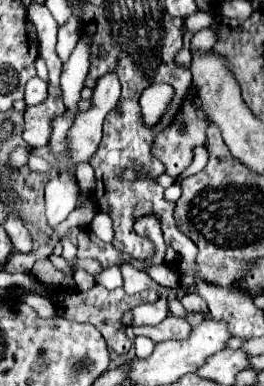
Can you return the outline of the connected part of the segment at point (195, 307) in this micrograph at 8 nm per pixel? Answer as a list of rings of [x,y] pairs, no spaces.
[[[182,295],[180,303],[184,305],[186,311],[204,311],[204,313],[208,313],[208,307],[206,307],[206,303],[200,295]]]

